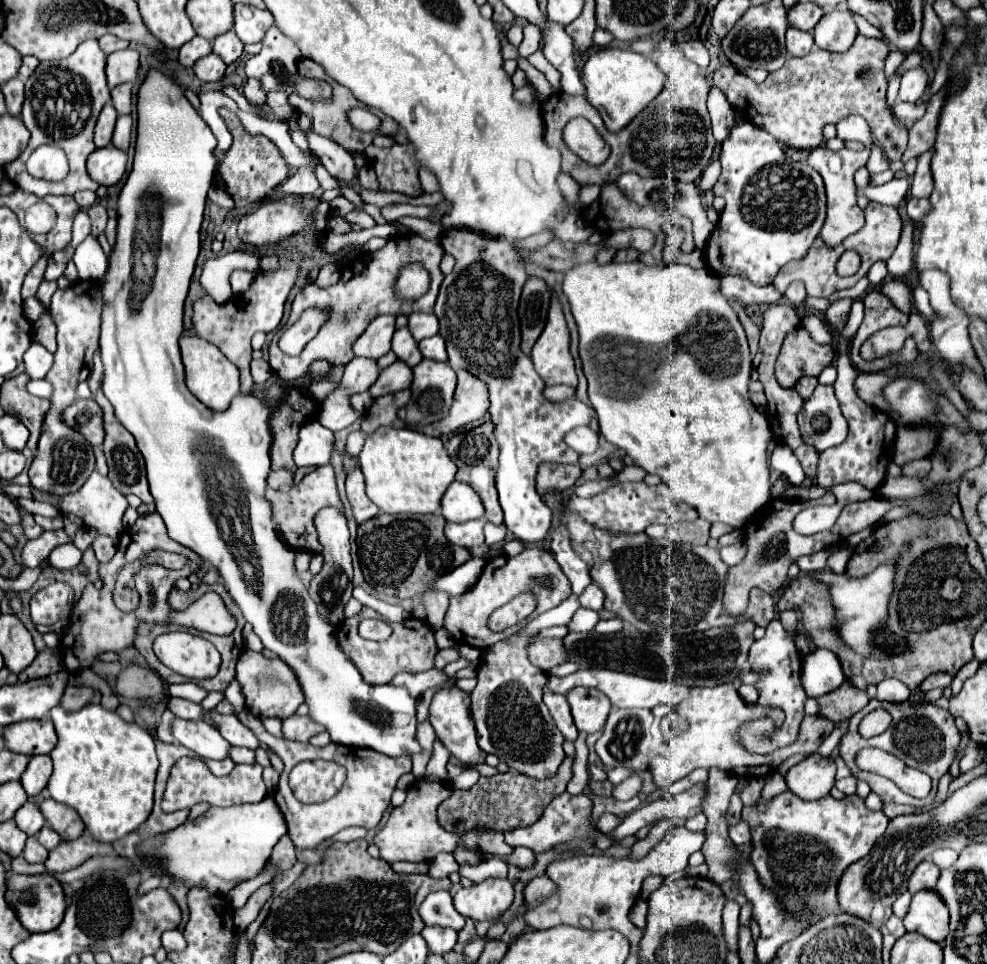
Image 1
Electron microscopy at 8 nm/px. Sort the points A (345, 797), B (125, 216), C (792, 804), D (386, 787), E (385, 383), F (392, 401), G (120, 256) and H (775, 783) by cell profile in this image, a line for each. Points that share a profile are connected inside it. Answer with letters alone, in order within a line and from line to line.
A D
B G
C
E
F
H

